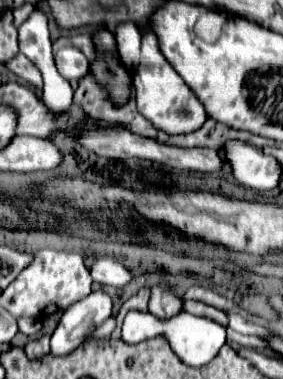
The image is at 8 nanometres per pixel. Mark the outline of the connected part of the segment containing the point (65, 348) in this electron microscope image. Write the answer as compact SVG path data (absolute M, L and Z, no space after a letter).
M92 291L82 301L70 305L50 341L50 353L56 357L70 355L84 343L90 333L112 315L112 299L104 291Z

